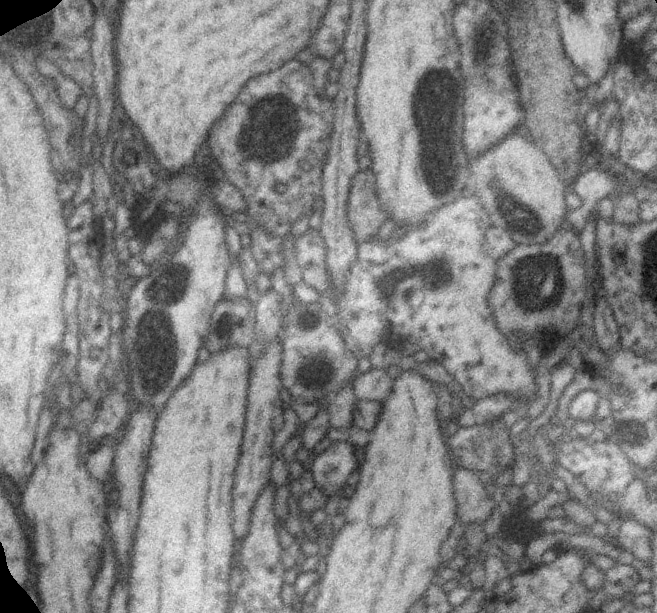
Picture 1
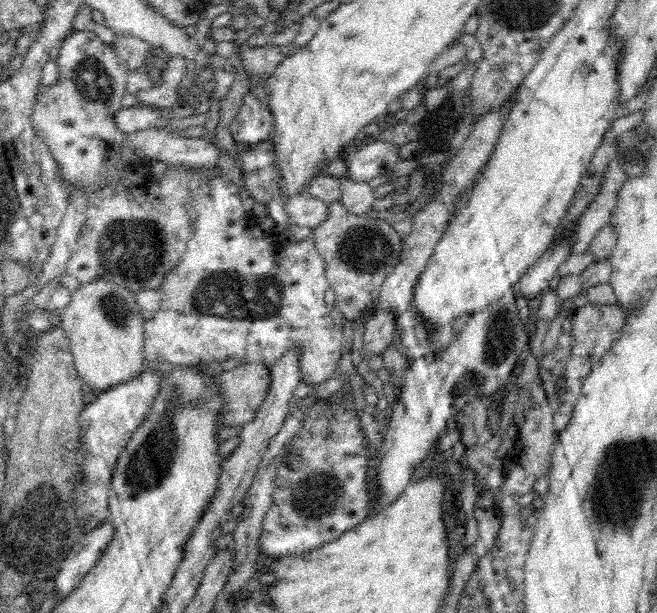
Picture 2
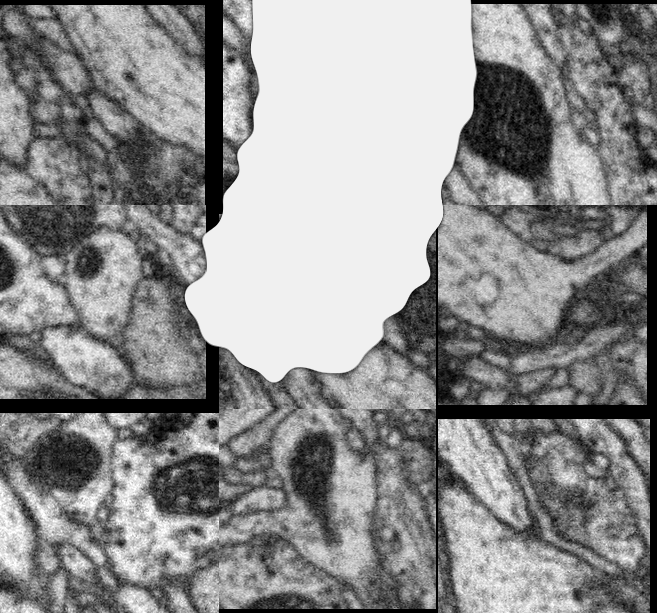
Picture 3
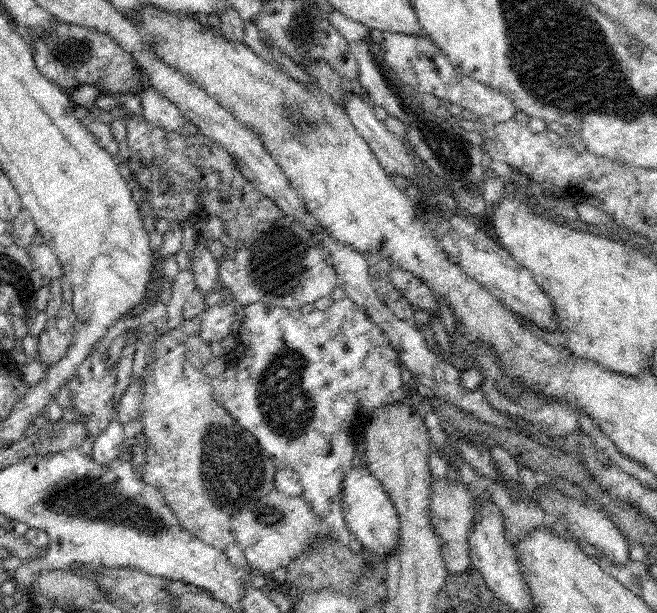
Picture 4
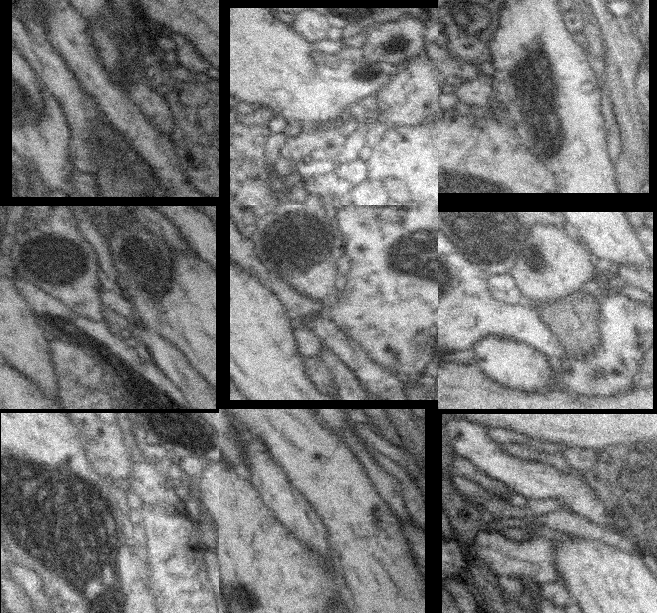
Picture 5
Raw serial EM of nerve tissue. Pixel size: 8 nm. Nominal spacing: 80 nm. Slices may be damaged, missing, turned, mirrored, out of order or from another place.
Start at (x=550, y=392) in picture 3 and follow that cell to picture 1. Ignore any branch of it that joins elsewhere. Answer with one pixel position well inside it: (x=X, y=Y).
(x=375, y=384)

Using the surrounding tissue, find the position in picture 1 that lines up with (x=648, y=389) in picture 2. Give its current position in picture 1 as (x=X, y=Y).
(x=1, y=348)

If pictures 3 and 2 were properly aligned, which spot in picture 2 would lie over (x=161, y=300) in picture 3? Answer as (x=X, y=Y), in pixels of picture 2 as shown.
(x=46, y=348)

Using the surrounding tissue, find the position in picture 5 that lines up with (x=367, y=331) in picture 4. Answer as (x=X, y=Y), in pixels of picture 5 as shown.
(x=359, y=337)

